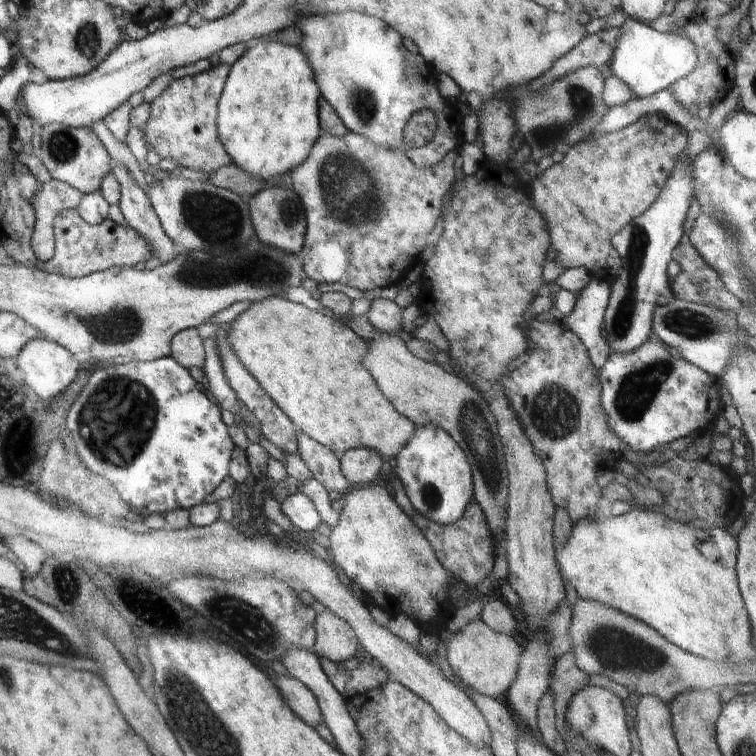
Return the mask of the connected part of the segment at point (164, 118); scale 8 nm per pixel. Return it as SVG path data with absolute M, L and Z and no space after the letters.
M219 62L202 74L174 79L150 103L150 118L143 127L148 147L162 159L173 159L178 165L212 173L233 163L217 132L217 105L231 66Z

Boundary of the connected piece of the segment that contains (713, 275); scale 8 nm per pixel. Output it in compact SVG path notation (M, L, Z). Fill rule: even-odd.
M692 199L692 204L688 210L688 216L685 221L684 231L685 234L681 239L681 244L678 246L678 266L682 268L681 274L670 283L671 291L673 292L676 299L703 303L707 306L716 307L722 312L732 311L734 314L738 312L738 306L740 305L740 300L730 293L730 290L726 290L726 286L722 283L718 272L710 267L704 258L700 255L698 250L694 249L692 242L688 234L692 231L694 222L699 216L699 204L695 199Z

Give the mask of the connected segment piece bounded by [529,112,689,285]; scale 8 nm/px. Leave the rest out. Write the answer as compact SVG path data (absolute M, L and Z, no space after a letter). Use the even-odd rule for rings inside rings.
M649 112L622 130L598 134L588 142L570 144L560 162L550 166L530 183L532 204L546 222L550 249L557 251L554 262L560 262L567 269L588 270L591 278L598 278L611 285L619 277L623 266L620 254L612 247L612 236L648 210L650 204L658 198L674 166L684 160L684 152L689 144L687 136L681 127L664 116Z

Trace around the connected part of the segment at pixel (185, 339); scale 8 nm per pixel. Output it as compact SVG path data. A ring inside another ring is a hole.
M196 328L182 330L172 337L171 358L186 369L202 368L205 350Z

